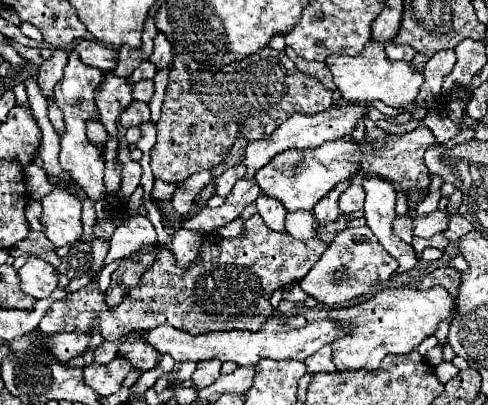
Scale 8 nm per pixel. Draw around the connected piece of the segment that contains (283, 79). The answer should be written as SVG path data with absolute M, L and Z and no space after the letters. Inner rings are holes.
M265 47L265 51L249 55L241 63L231 63L227 67L201 67L201 63L195 59L173 59L161 117L157 121L157 143L151 151L153 175L169 183L185 181L193 173L213 169L217 163L221 163L235 139L241 137L247 143L267 139L293 113L301 111L303 115L317 115L329 107L333 107L331 91L325 89L317 79L297 71L295 63L285 53L271 47ZM245 119L265 119L265 123L245 123Z

